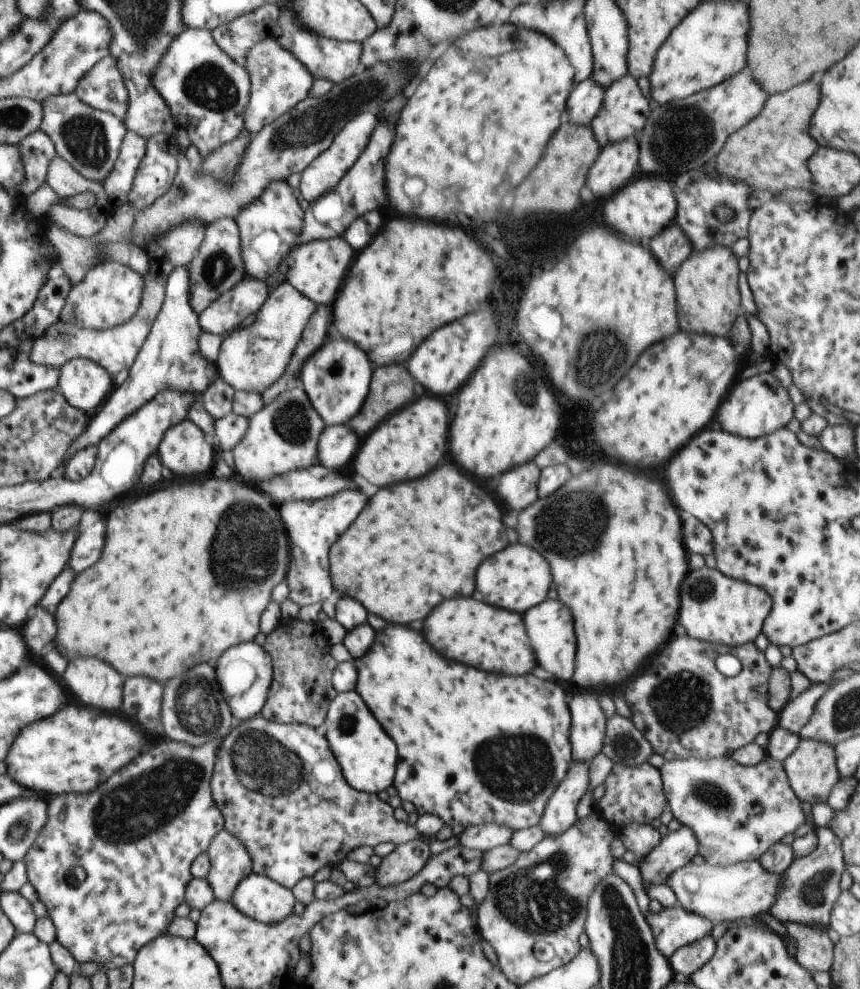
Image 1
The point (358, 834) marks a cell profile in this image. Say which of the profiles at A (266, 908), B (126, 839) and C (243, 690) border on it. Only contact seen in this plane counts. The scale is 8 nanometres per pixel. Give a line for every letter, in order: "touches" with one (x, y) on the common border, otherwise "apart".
A: touches (272, 880)
B: touches (210, 786)
C: touches (248, 718)

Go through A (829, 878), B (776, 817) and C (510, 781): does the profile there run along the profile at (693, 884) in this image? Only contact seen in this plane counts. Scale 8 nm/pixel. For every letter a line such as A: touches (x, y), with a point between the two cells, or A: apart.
A: touches (776, 892)
B: touches (731, 864)
C: apart

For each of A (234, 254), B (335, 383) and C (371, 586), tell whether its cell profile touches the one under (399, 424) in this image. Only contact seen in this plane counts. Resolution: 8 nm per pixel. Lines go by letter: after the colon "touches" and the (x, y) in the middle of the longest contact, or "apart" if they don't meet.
A: apart
B: apart
C: touches (408, 479)

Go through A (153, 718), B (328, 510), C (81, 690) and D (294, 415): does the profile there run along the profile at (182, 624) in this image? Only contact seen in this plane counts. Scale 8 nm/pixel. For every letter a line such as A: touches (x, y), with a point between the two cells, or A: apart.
A: touches (147, 677)
B: touches (286, 536)
C: touches (103, 661)
D: touches (244, 480)

